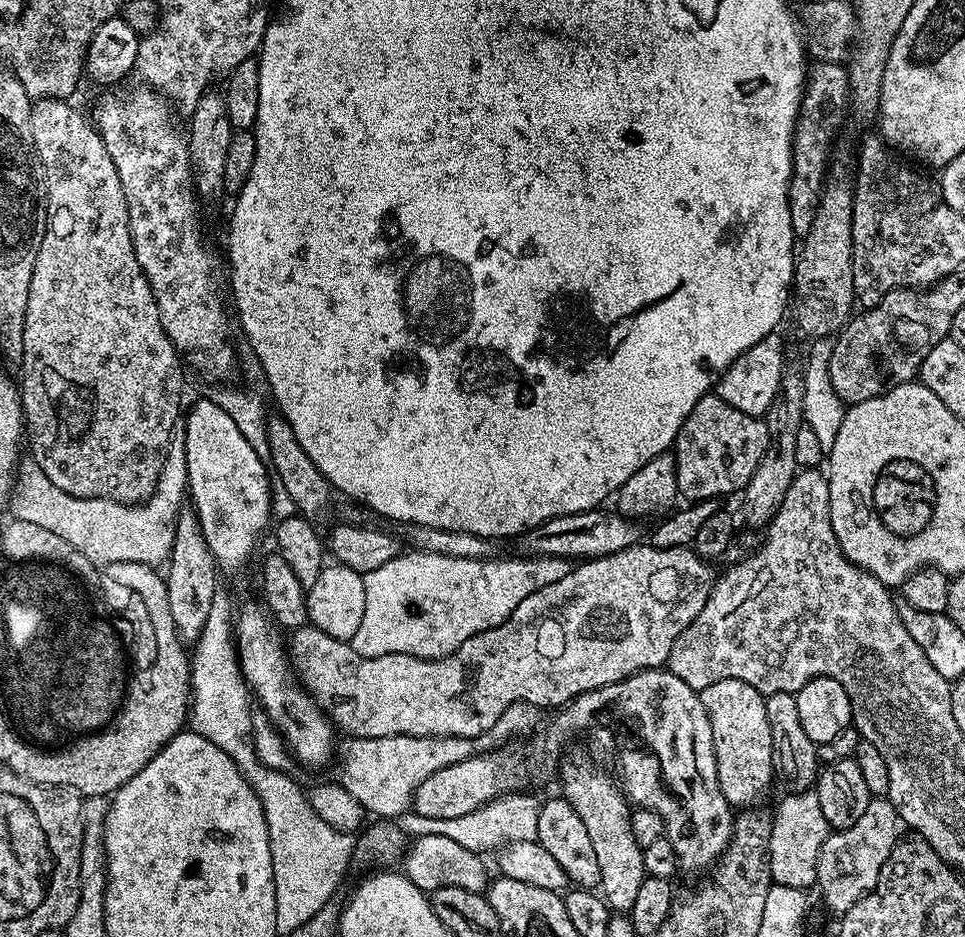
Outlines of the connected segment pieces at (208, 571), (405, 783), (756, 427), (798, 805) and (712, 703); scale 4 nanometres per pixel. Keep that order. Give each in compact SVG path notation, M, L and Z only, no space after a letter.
M181 511L177 519L176 537L172 543L172 555L167 561L167 568L167 615L172 624L176 623L182 639L195 642L199 640L202 630L206 626L206 618L210 618L210 606L214 606L214 598L218 595L218 588L216 588L218 561L208 548L207 538L200 528L195 511Z
M387 736L386 738L351 737L344 749L339 749L340 777L339 783L363 806L365 813L376 818L397 818L412 808L412 795L418 786L430 778L430 774L438 774L438 770L446 770L446 766L454 766L474 755L472 740L461 736Z
M715 394L703 396L676 435L674 455L679 495L683 499L685 496L685 501L695 502L739 493L750 482L754 470L758 470L767 445L767 419L742 414L742 410L734 410L730 402Z
M814 790L790 792L773 813L771 840L768 843L768 861L773 883L809 889L816 884L817 860L832 829L823 817L822 806Z
M722 678L714 686L699 689L698 695L710 718L714 738L716 777L729 806L748 810L764 796L764 791L774 784L772 766L772 731L766 714L766 697L738 678Z

